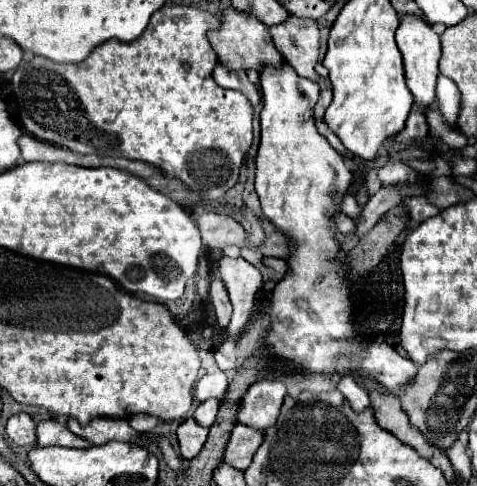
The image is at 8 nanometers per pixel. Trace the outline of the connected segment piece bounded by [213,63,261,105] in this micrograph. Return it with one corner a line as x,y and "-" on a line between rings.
217,63
215,69
213,69
213,79
217,85
225,87
225,89
235,89
235,91
241,91
249,101
251,105
257,105
261,101
259,97
259,89
247,79
247,73
241,71
231,71
231,69
225,69
225,65

